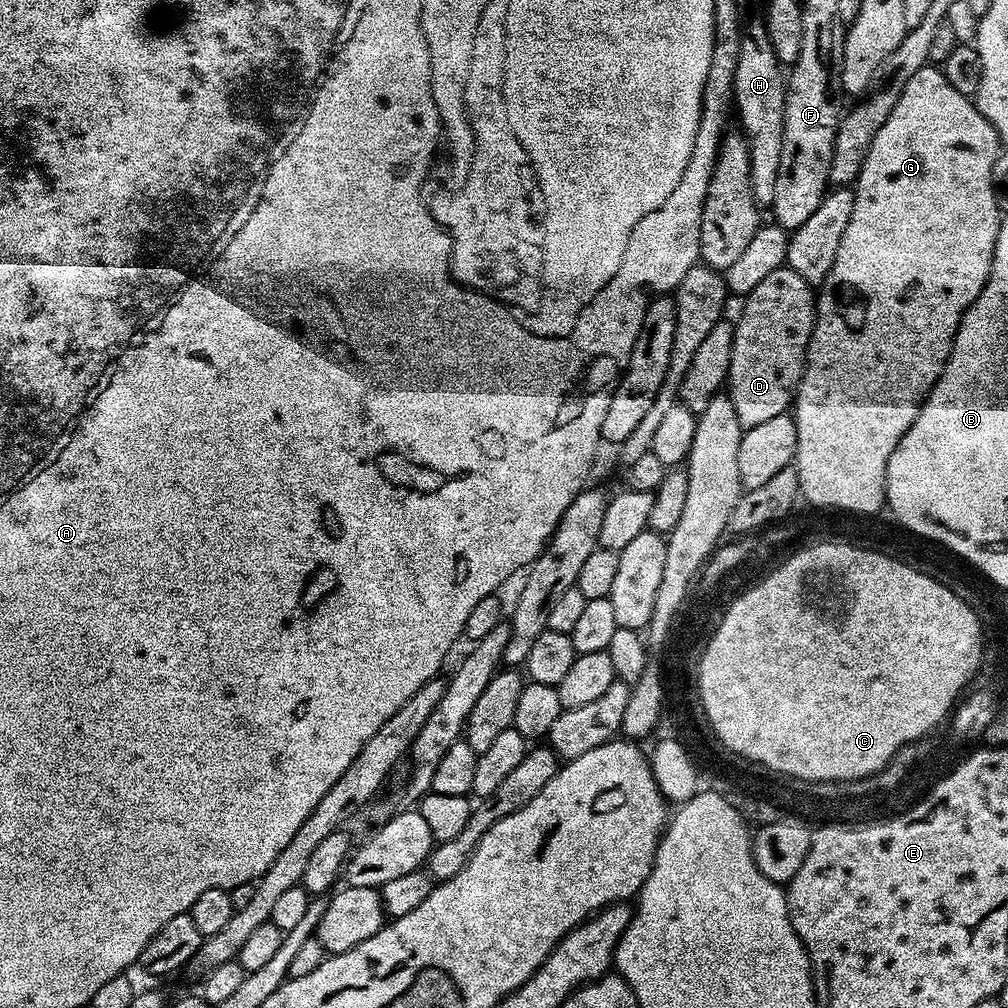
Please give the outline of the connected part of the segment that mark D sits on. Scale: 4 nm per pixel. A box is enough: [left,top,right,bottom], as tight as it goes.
[726,266,816,429]

